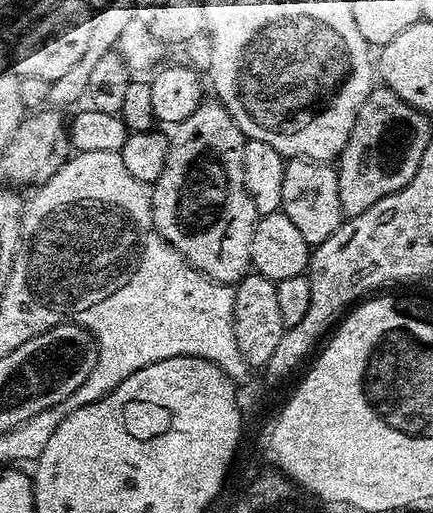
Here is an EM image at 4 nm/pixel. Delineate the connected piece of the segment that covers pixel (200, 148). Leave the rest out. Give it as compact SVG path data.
M203 102L191 118L172 129L163 174L159 174L151 188L153 229L204 276L233 286L250 271L251 234L259 217L243 182L243 150L247 138L229 117L228 110L220 102L212 103Z

